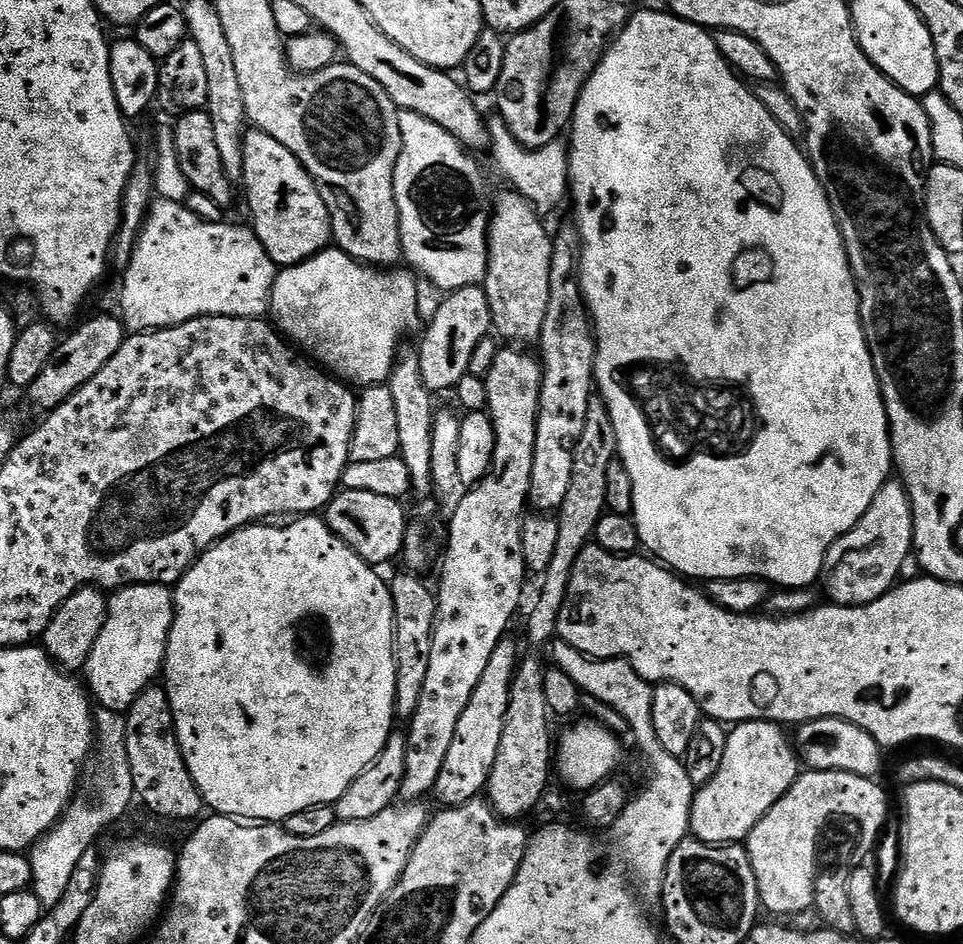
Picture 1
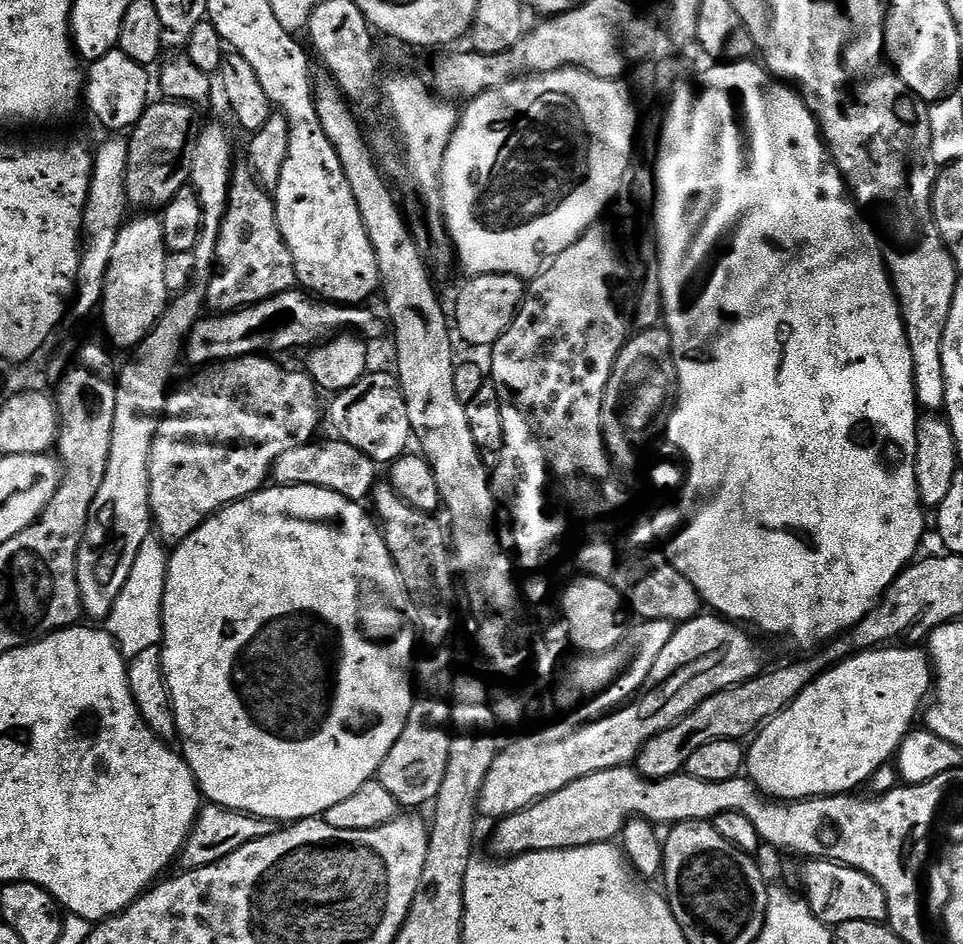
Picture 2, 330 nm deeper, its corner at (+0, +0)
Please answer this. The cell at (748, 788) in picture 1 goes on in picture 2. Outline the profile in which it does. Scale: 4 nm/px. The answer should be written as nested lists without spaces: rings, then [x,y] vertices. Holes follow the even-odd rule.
[[[900,646],[858,652],[832,665],[808,684],[790,707],[783,708],[751,737],[746,748],[746,776],[759,792],[776,802],[852,794],[859,789],[856,788],[859,784],[867,785],[873,774],[895,757],[900,743],[913,731],[915,724],[912,723],[918,720],[934,688],[932,662],[927,651],[920,649],[919,652],[916,646],[896,647]]]

